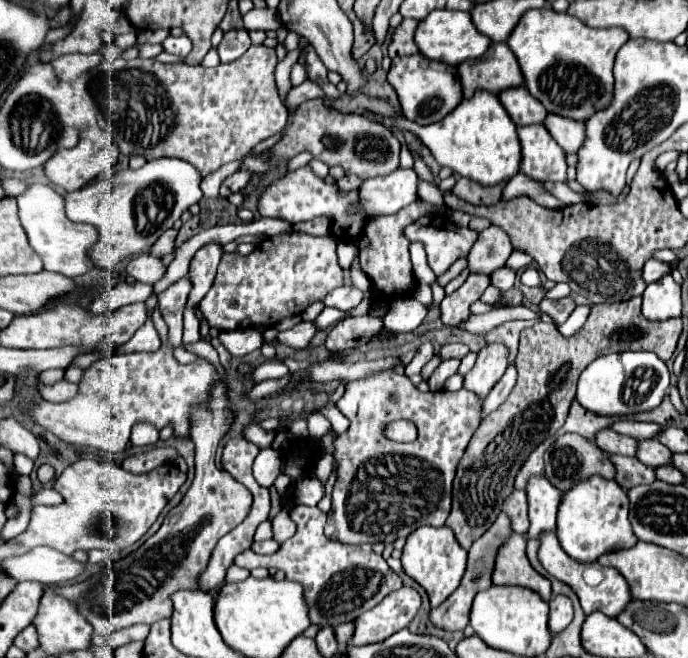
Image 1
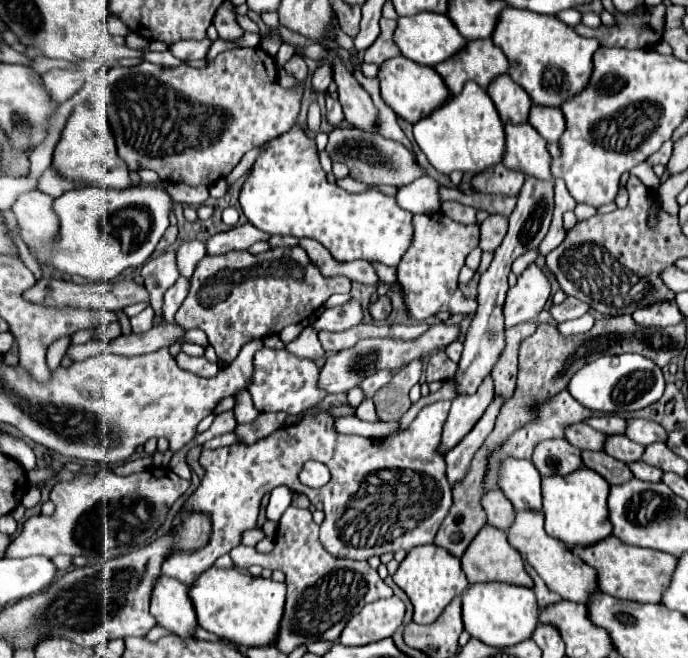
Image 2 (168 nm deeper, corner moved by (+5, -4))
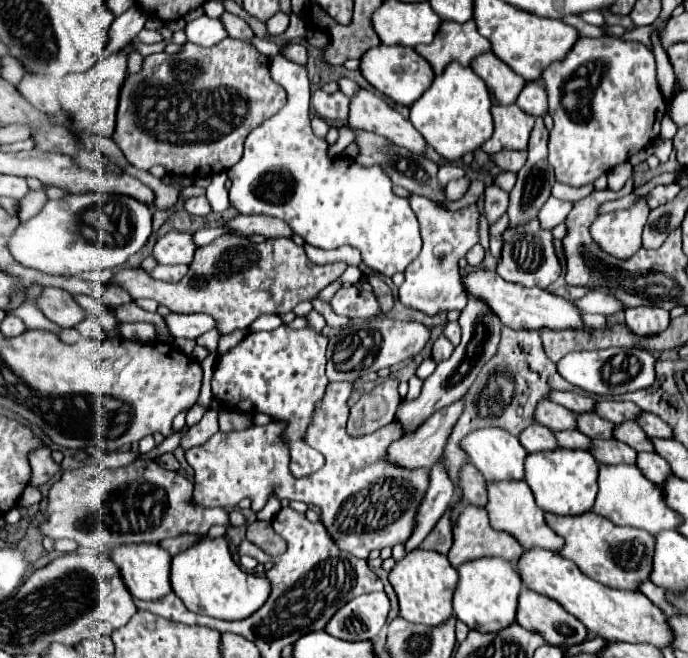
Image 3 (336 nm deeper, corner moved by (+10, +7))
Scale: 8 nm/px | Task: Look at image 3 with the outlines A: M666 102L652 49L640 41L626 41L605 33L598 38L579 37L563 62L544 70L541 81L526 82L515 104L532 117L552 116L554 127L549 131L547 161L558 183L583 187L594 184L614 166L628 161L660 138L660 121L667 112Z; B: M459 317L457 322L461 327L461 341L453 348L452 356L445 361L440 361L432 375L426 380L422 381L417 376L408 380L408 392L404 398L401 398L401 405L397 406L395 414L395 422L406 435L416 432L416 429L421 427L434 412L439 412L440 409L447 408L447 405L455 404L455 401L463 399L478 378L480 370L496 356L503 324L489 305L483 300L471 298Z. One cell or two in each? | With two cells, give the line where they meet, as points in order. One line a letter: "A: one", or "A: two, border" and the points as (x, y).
A: two, border (542, 81), (547, 98), (548, 113)
B: two, border (423, 381), (419, 394), (416, 397), (410, 401), (401, 402)

